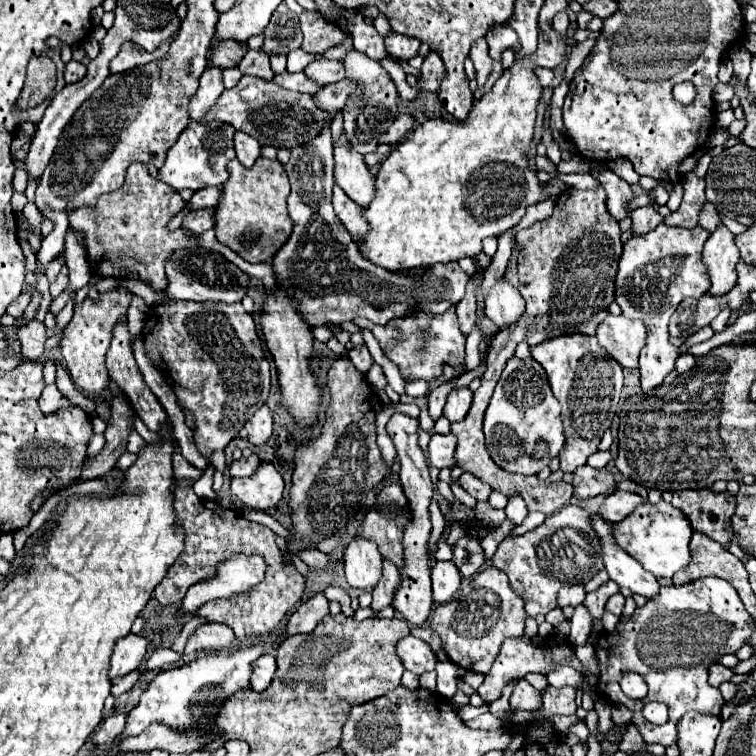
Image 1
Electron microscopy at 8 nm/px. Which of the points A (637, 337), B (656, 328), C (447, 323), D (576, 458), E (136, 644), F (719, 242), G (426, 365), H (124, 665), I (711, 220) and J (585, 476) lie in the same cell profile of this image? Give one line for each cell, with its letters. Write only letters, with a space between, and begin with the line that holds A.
A
B
C G
D
E H
F
I
J

